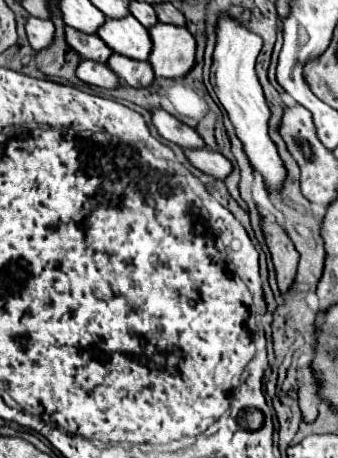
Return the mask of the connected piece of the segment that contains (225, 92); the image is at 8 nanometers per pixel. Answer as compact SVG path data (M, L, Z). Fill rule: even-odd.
M219 17L217 21L217 45L213 53L213 65L211 65L211 85L229 113L229 119L237 131L237 137L243 141L243 149L251 161L251 165L261 173L265 185L269 189L277 189L285 179L285 167L277 153L275 143L267 135L267 121L269 121L269 107L263 95L263 89L259 85L257 73L255 73L255 61L261 53L263 41L257 33L243 27L233 17Z

